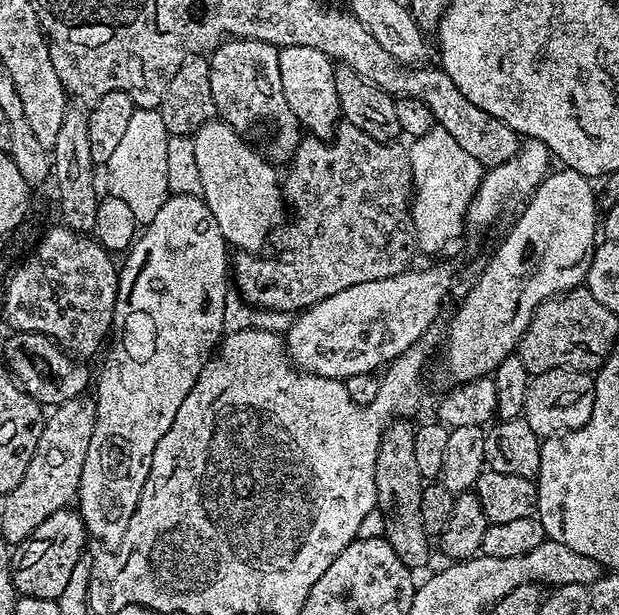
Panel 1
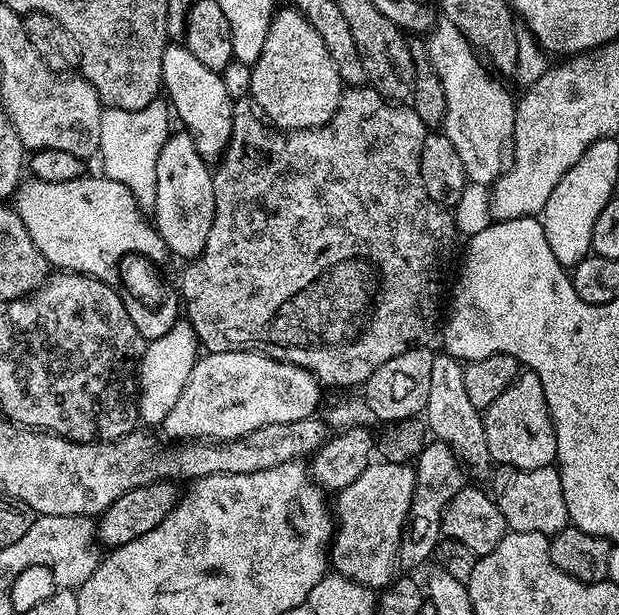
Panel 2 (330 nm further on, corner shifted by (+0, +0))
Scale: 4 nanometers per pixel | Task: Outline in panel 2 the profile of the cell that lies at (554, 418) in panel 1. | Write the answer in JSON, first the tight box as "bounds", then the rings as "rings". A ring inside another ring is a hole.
{"bounds":[483,370,556,473],"rings":[[[524,370],[512,384],[483,409],[486,446],[498,465],[516,468],[517,473],[550,468],[556,464],[556,431],[546,406],[546,394],[538,374]]]}

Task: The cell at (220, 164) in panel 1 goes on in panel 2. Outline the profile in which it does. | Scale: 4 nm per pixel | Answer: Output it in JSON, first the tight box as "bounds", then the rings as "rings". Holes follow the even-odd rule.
{"bounds":[162,42,234,162],"rings":[[[169,42],[162,54],[162,85],[171,111],[181,120],[203,160],[216,162],[223,157],[232,137],[232,113],[234,97],[226,90],[224,77],[219,72],[207,69],[194,58],[184,42]]]}

